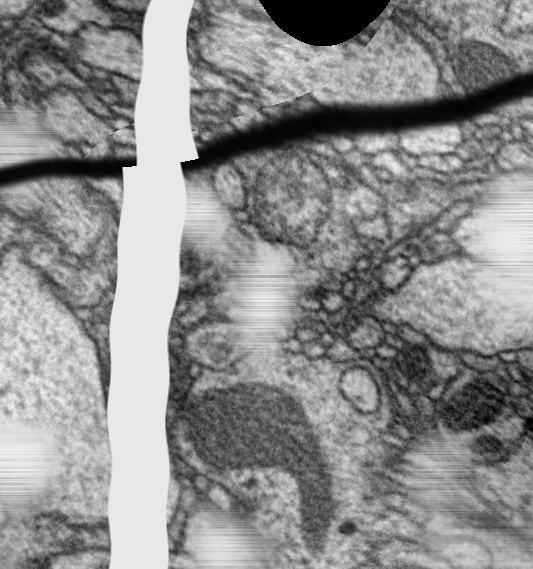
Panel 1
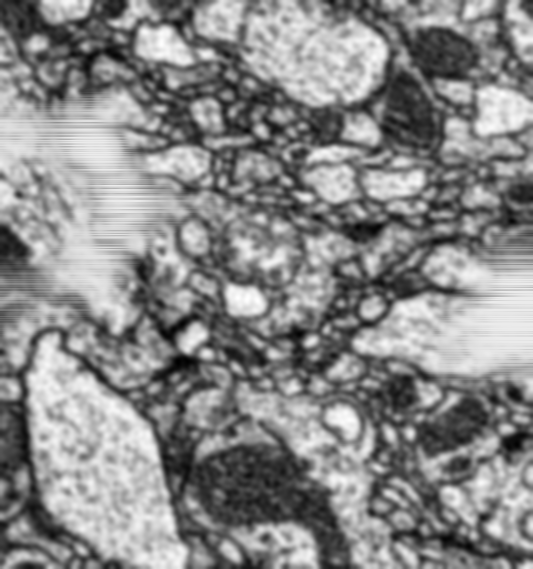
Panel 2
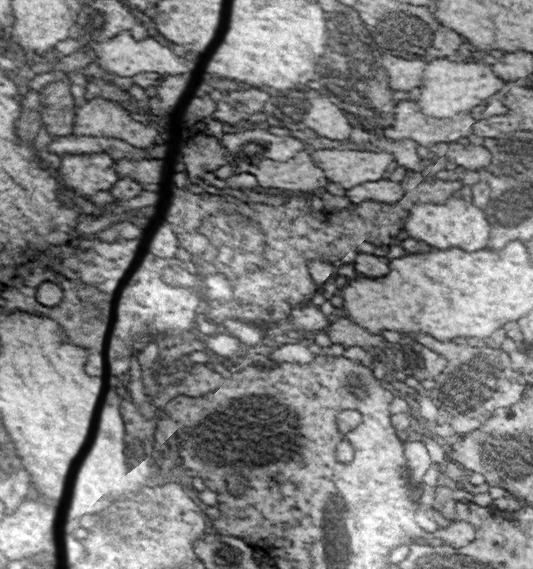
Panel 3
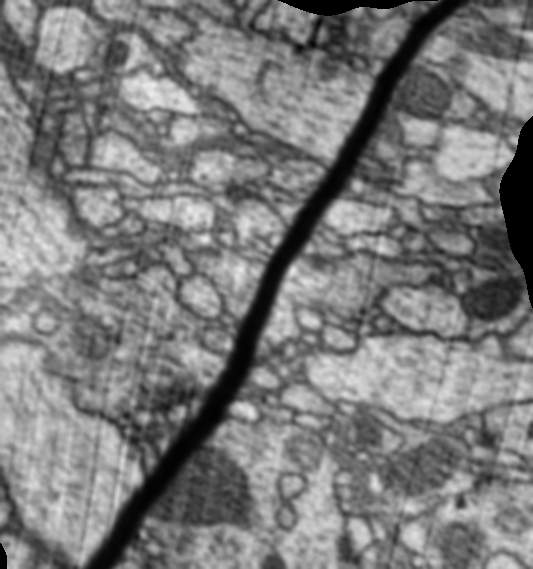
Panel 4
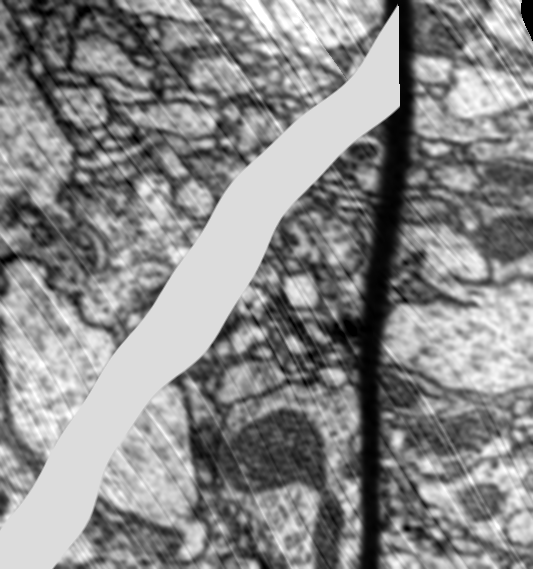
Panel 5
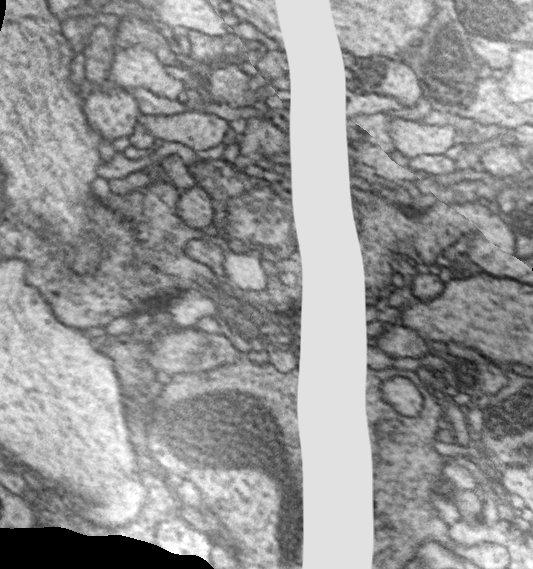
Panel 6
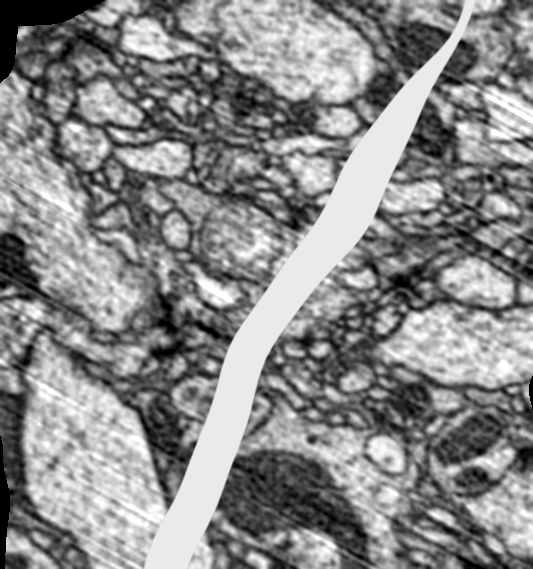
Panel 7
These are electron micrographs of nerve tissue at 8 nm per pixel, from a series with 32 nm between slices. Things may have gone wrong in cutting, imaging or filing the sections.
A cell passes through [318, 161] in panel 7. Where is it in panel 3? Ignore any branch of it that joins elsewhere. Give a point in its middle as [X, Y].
[300, 176]

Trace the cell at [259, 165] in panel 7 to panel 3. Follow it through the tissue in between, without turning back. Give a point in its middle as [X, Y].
[203, 154]

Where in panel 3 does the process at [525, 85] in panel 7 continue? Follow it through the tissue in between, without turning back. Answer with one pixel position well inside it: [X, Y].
[514, 67]

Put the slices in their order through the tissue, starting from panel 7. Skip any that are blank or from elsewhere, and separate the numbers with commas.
7, 1, 2, 6, 5, 4, 3

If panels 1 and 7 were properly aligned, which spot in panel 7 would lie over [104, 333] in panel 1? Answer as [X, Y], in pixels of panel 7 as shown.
[149, 402]

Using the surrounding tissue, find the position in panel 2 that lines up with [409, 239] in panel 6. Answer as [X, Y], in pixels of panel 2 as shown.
[355, 260]

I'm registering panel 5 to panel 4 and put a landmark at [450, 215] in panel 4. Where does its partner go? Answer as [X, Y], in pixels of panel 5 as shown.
[454, 151]

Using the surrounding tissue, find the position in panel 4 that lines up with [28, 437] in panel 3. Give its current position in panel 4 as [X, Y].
[14, 466]

